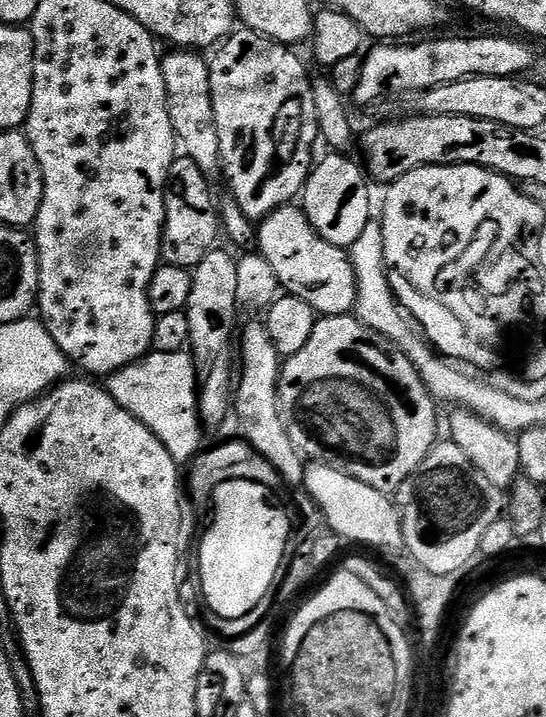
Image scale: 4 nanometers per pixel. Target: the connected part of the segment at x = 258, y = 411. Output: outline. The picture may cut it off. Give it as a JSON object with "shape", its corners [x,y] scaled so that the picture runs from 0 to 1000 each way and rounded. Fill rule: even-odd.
{"shape":[[[476,448],[458,450],[441,459],[443,474],[436,477],[436,502],[443,513],[436,516],[436,529],[429,544],[429,580],[434,580],[443,597],[445,612],[473,628],[498,650],[515,668],[527,676],[555,676],[559,667],[559,643],[531,616],[516,594],[507,572],[507,533],[513,530],[516,499],[495,474],[489,456]]]}

